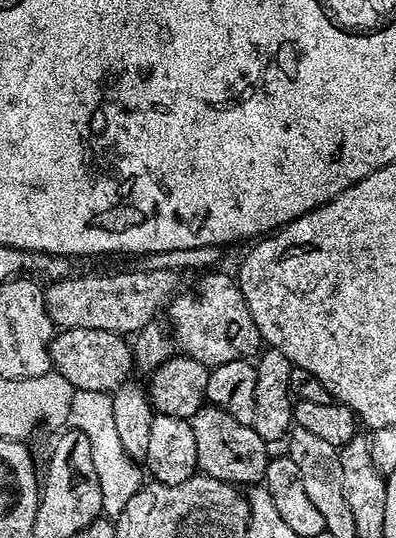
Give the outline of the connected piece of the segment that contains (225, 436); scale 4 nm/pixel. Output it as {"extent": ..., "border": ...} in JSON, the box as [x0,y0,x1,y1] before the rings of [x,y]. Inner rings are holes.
{"extent":[190,403,270,486],"border":[[[205,403],[203,408],[197,410],[190,423],[194,430],[196,467],[203,475],[237,486],[256,486],[263,481],[270,459],[269,445],[252,429],[251,424],[230,418],[226,410],[215,408],[210,403]]]}

